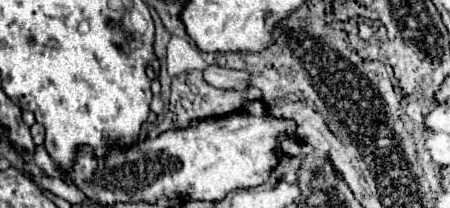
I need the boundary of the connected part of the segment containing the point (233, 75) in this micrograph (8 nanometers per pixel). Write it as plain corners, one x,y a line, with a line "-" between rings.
209,66
205,72
205,80
215,88
229,88
229,90
247,90
249,74
247,70
231,70
221,66

